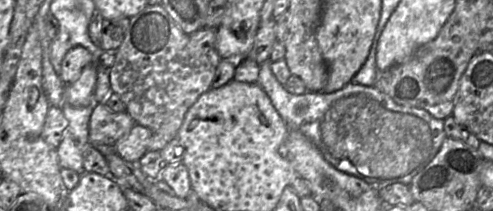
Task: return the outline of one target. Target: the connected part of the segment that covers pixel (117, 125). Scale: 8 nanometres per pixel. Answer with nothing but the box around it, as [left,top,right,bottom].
[89,103,135,146]

